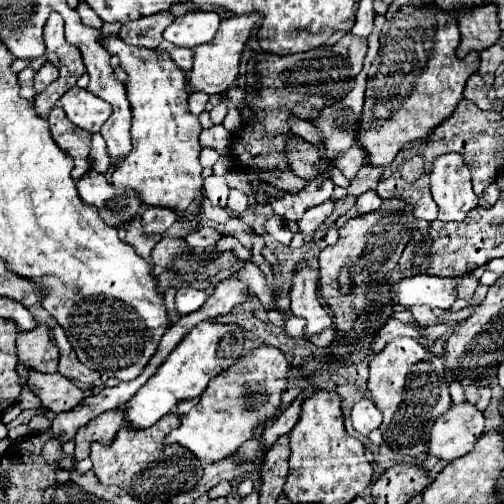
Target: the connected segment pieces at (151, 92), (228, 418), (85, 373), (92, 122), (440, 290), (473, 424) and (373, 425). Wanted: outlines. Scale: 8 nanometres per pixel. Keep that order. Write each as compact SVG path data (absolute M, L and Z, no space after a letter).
M119 35L103 37L103 45L111 55L121 59L121 67L129 75L127 93L133 111L133 149L127 159L115 167L113 185L135 191L139 201L147 207L169 207L183 217L193 201L201 205L203 199L203 167L199 163L201 123L189 113L185 75L177 65L173 65L173 61L169 61L169 57L157 57L153 49L129 47L119 39Z
M259 347L259 349L251 351L249 355L241 357L239 363L235 363L225 373L221 373L219 377L209 381L209 387L203 391L201 401L187 415L181 415L181 425L165 437L165 445L177 443L177 445L189 449L201 463L215 463L215 461L221 461L221 459L233 455L253 435L255 427L271 425L273 419L277 417L279 401L281 401L283 389L287 385L287 379L285 379L287 371L289 371L289 361L277 347Z
M59 325L53 327L53 339L55 339L55 343L59 347L59 353L61 353L59 369L57 371L63 377L73 379L73 381L81 381L81 383L87 383L87 385L91 385L93 381L99 379L99 373L97 371L89 371L89 369L85 369L85 365L81 365L77 361L77 357L73 353L73 347L69 345L69 341L65 337L65 331Z
M73 87L71 91L67 91L61 97L59 105L79 129L85 129L89 133L97 133L111 113L111 105L107 101L81 87Z
M421 273L417 277L407 277L393 285L395 305L413 307L429 305L439 309L451 309L457 299L457 281L453 277L435 277Z
M463 403L463 405L451 405L449 413L439 417L431 429L431 443L429 443L429 453L441 457L445 463L453 461L465 453L469 453L479 437L483 435L483 413L477 411L473 405Z
M361 399L351 409L351 423L357 433L369 435L381 425L381 411L373 405L371 399Z

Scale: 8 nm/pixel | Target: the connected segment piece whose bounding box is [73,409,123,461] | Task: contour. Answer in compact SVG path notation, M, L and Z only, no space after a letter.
M113 409L109 413L103 413L101 417L93 419L89 425L81 427L75 435L75 461L89 457L89 443L101 443L111 445L117 431L123 425L123 409Z

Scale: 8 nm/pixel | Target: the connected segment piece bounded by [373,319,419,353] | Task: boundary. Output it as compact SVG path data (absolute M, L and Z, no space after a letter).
M391 319L381 331L379 335L373 339L373 353L379 353L391 339L395 337L419 337L419 323L411 321L411 323L403 323L397 319Z

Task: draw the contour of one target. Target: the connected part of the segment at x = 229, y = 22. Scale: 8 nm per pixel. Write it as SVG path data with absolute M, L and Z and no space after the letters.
M249 13L249 15L233 15L229 19L221 21L221 27L217 31L217 35L213 37L213 41L205 43L205 45L197 45L193 49L193 69L191 69L191 89L193 91L203 91L203 93L225 93L239 75L239 61L243 55L243 49L249 41L251 35L251 27L259 25L261 17L257 17L257 13Z

